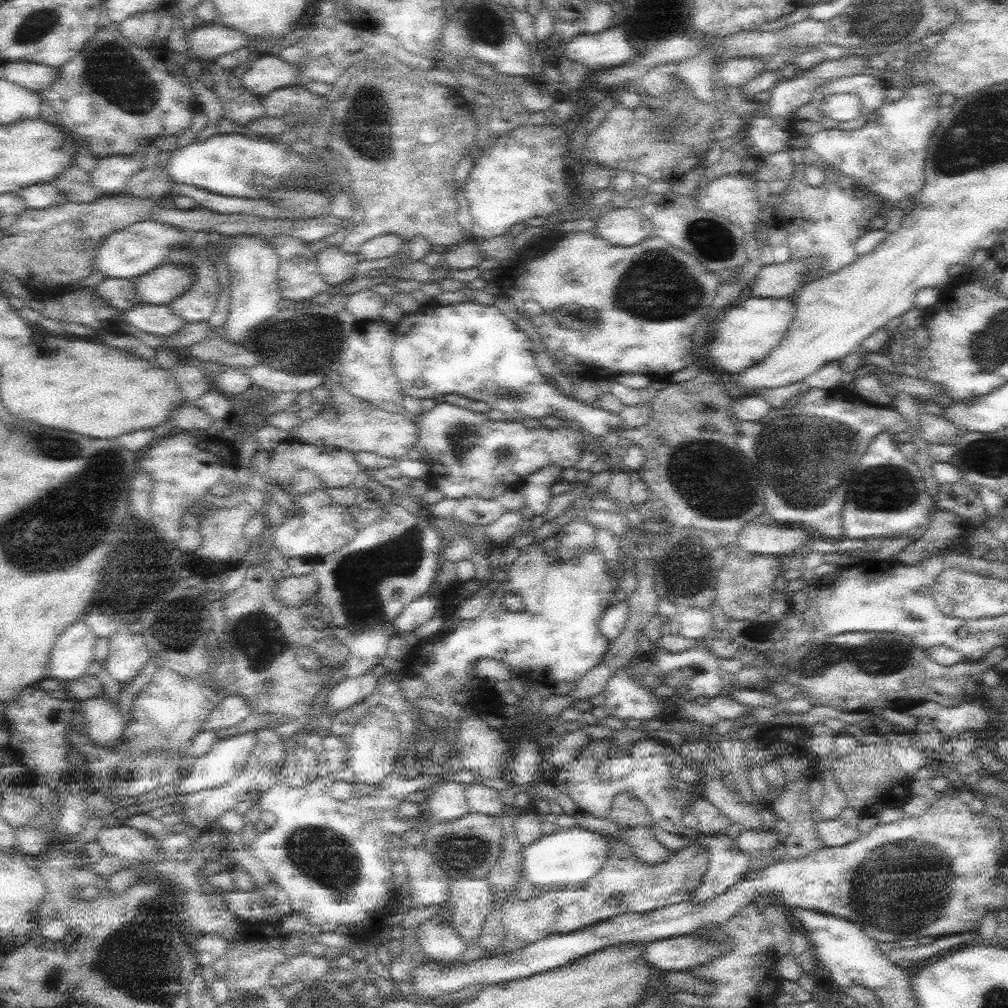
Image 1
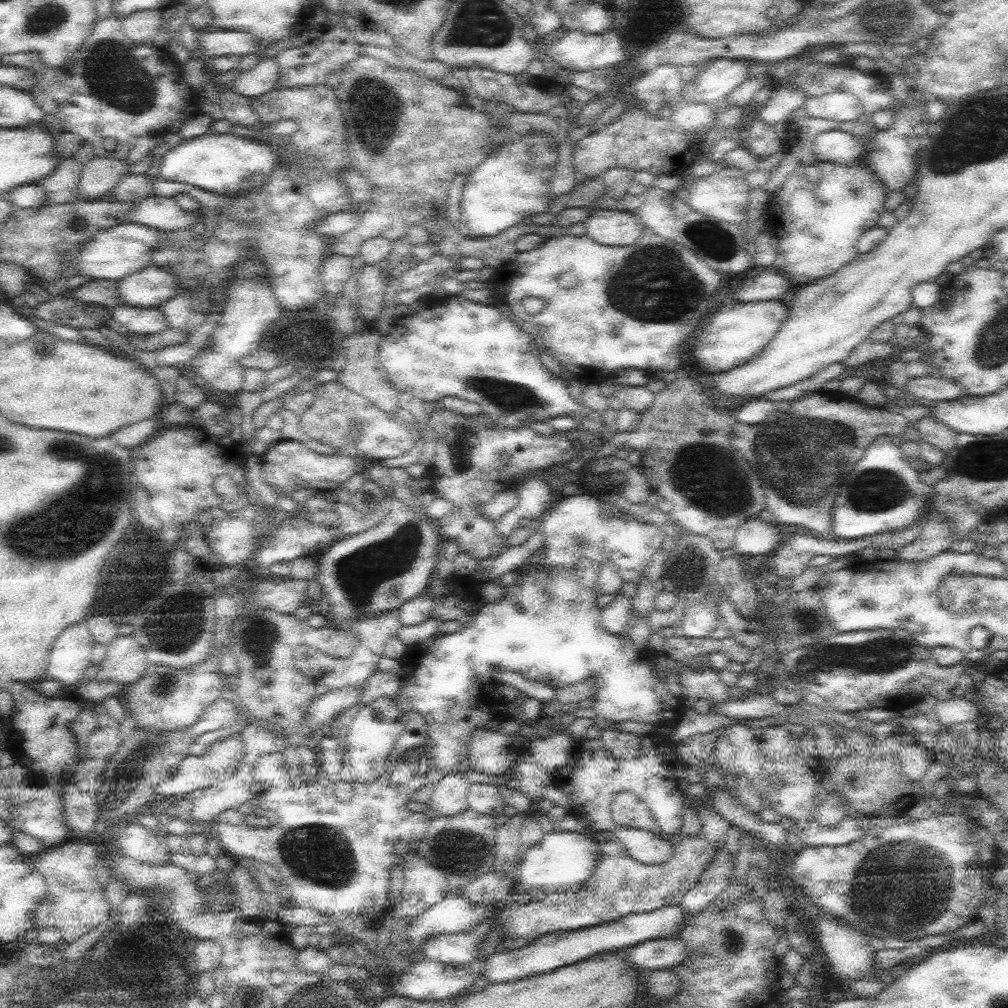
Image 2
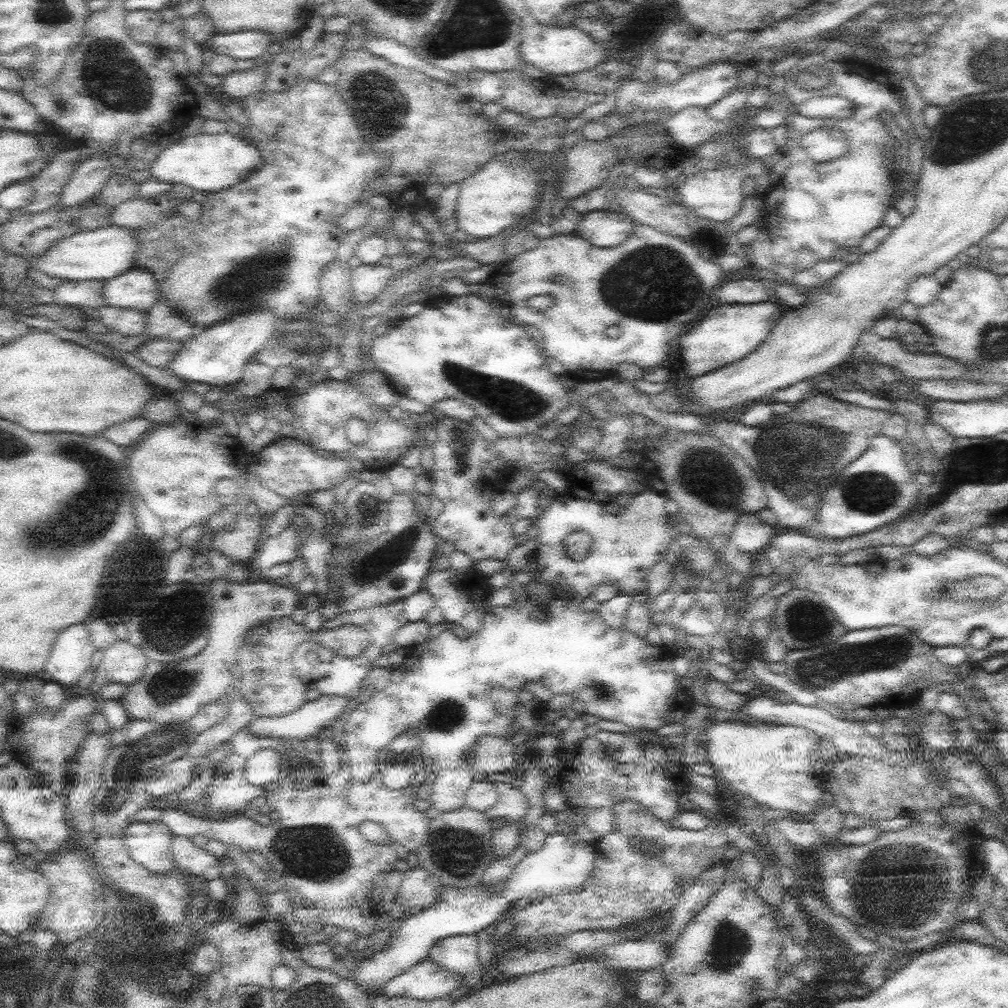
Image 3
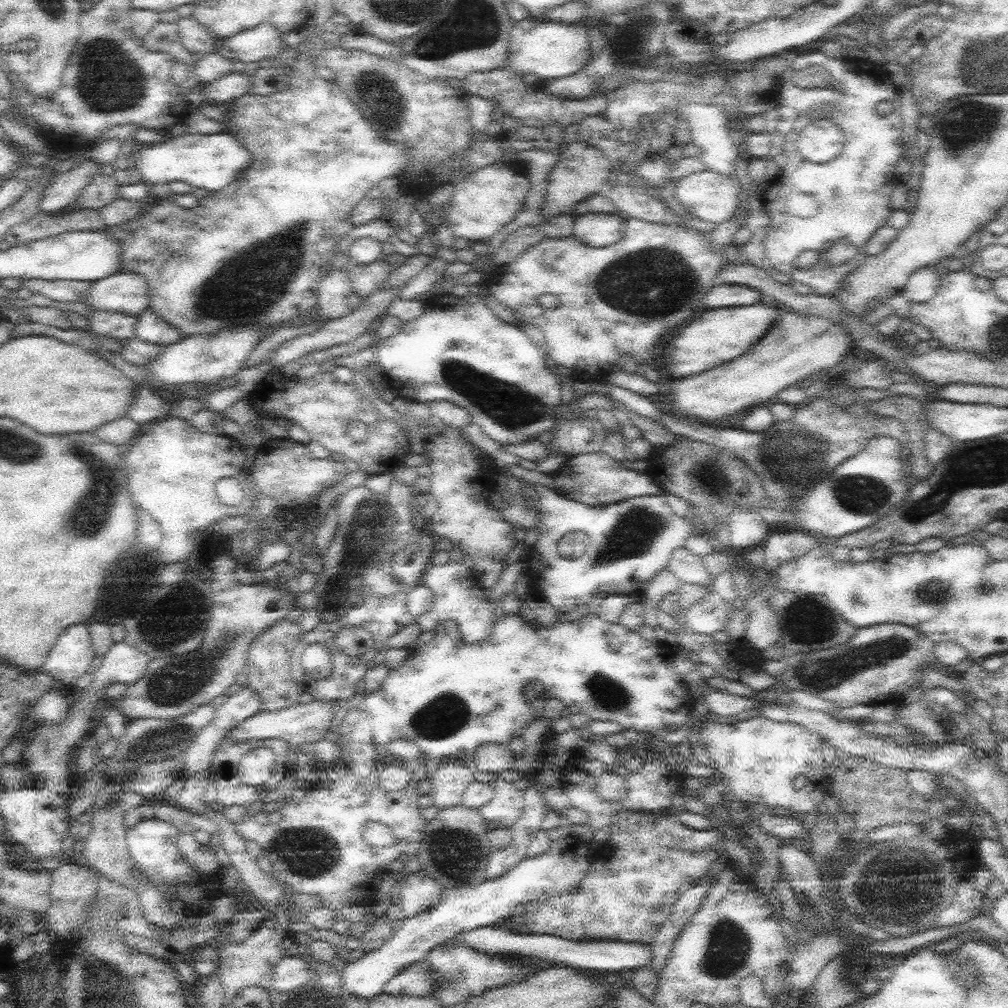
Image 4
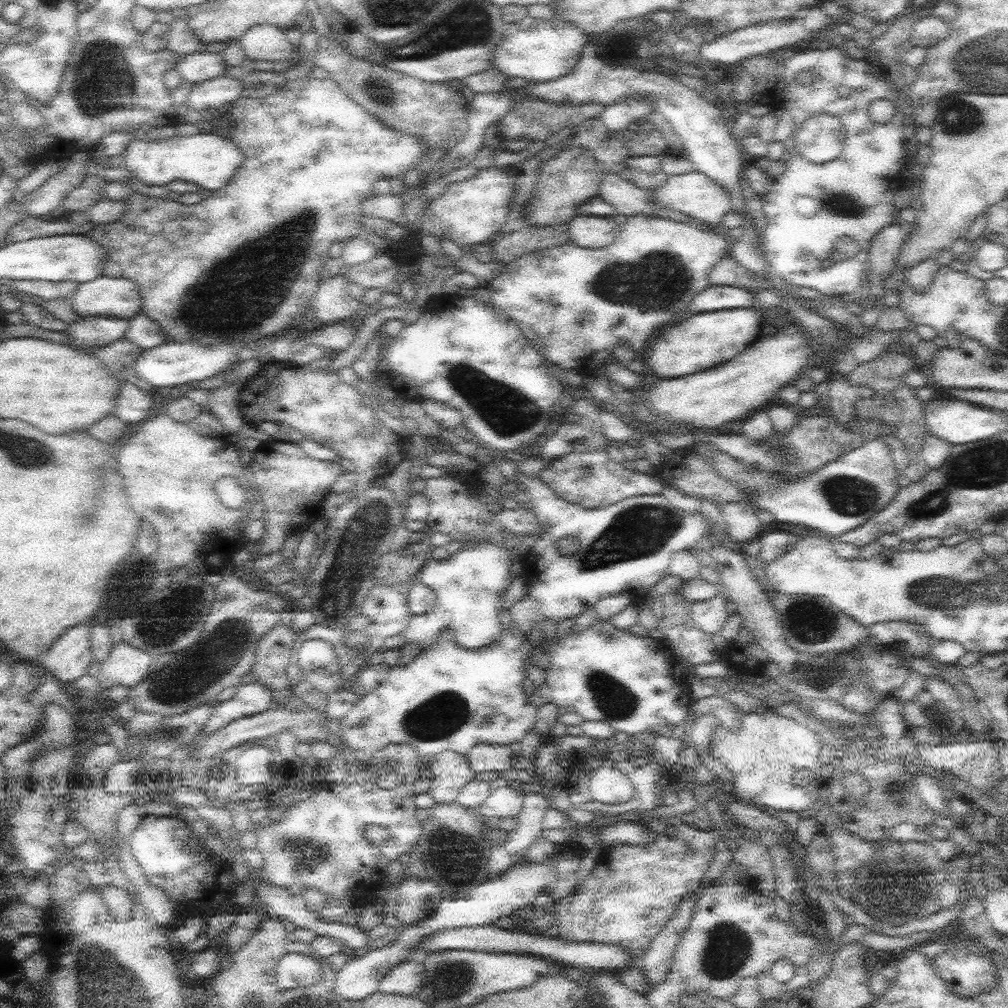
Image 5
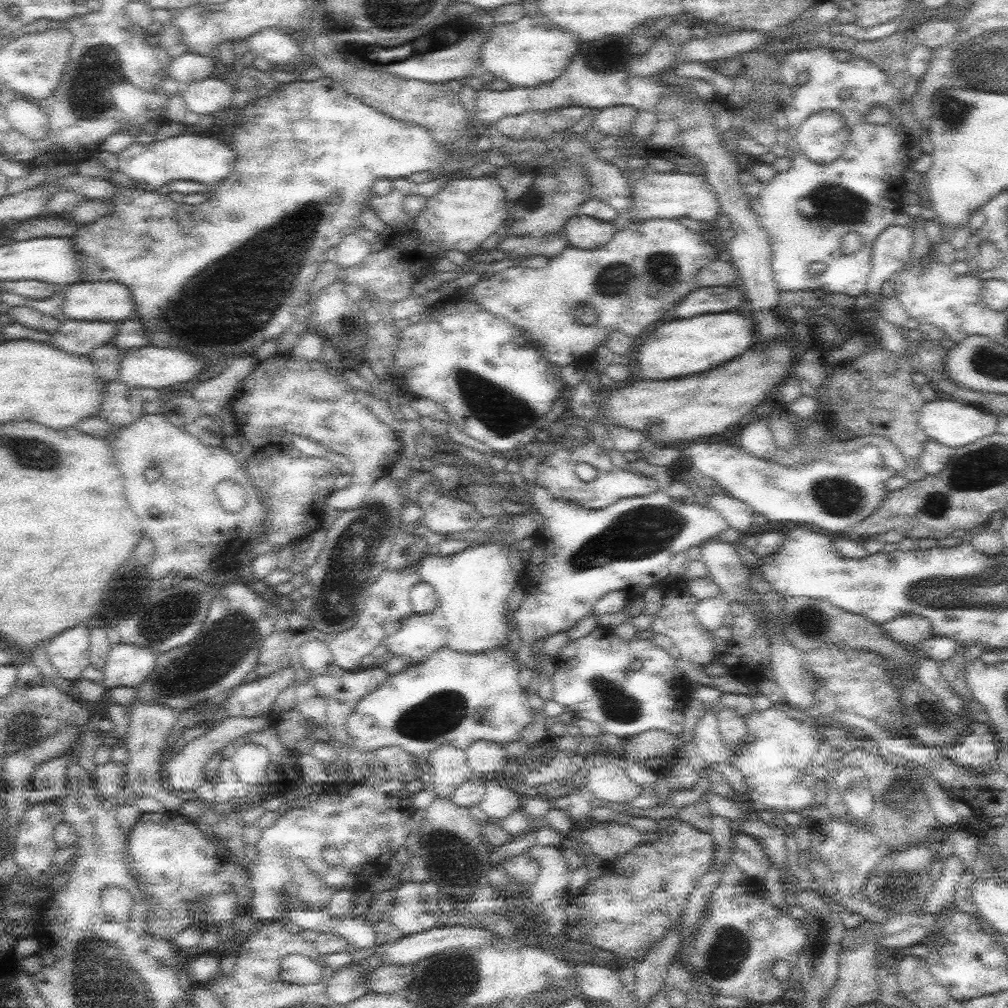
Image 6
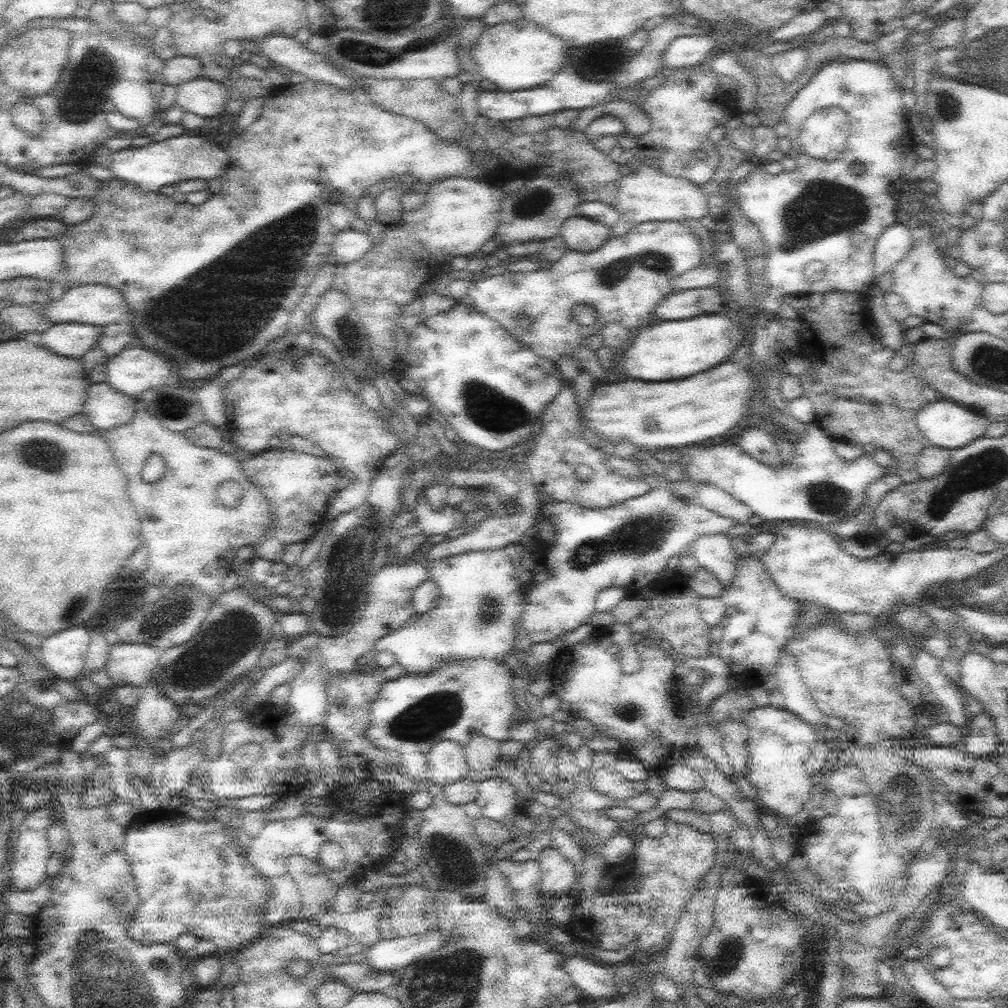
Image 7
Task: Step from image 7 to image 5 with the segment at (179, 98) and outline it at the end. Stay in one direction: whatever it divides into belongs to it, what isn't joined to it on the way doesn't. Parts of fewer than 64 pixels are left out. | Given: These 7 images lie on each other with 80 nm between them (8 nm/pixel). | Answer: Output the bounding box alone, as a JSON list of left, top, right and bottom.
[189,76,244,110]

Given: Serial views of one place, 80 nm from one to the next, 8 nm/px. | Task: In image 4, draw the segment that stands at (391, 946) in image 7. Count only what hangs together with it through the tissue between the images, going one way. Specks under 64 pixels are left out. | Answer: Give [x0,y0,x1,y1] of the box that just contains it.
[454,925,652,973]

